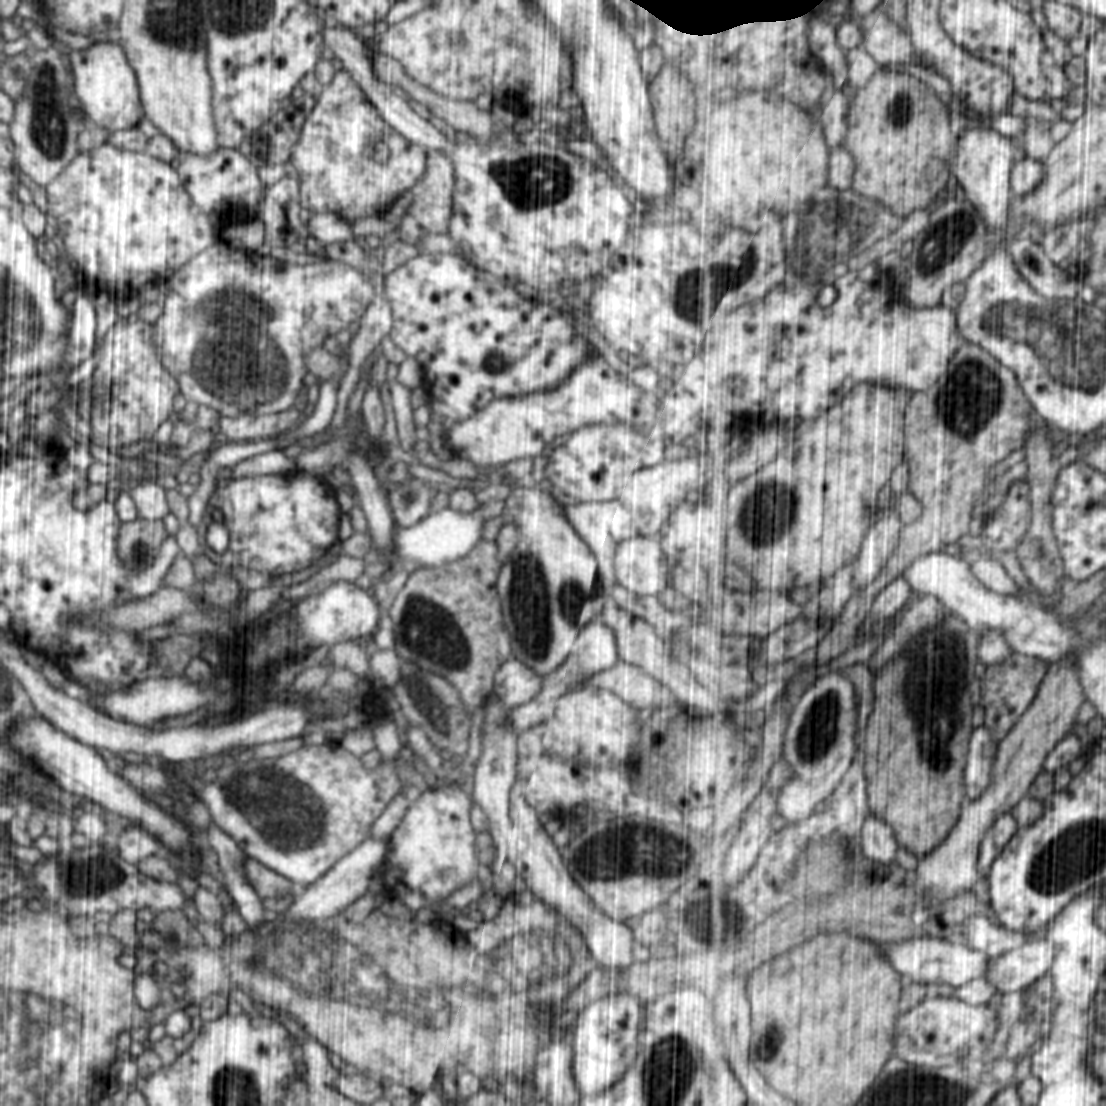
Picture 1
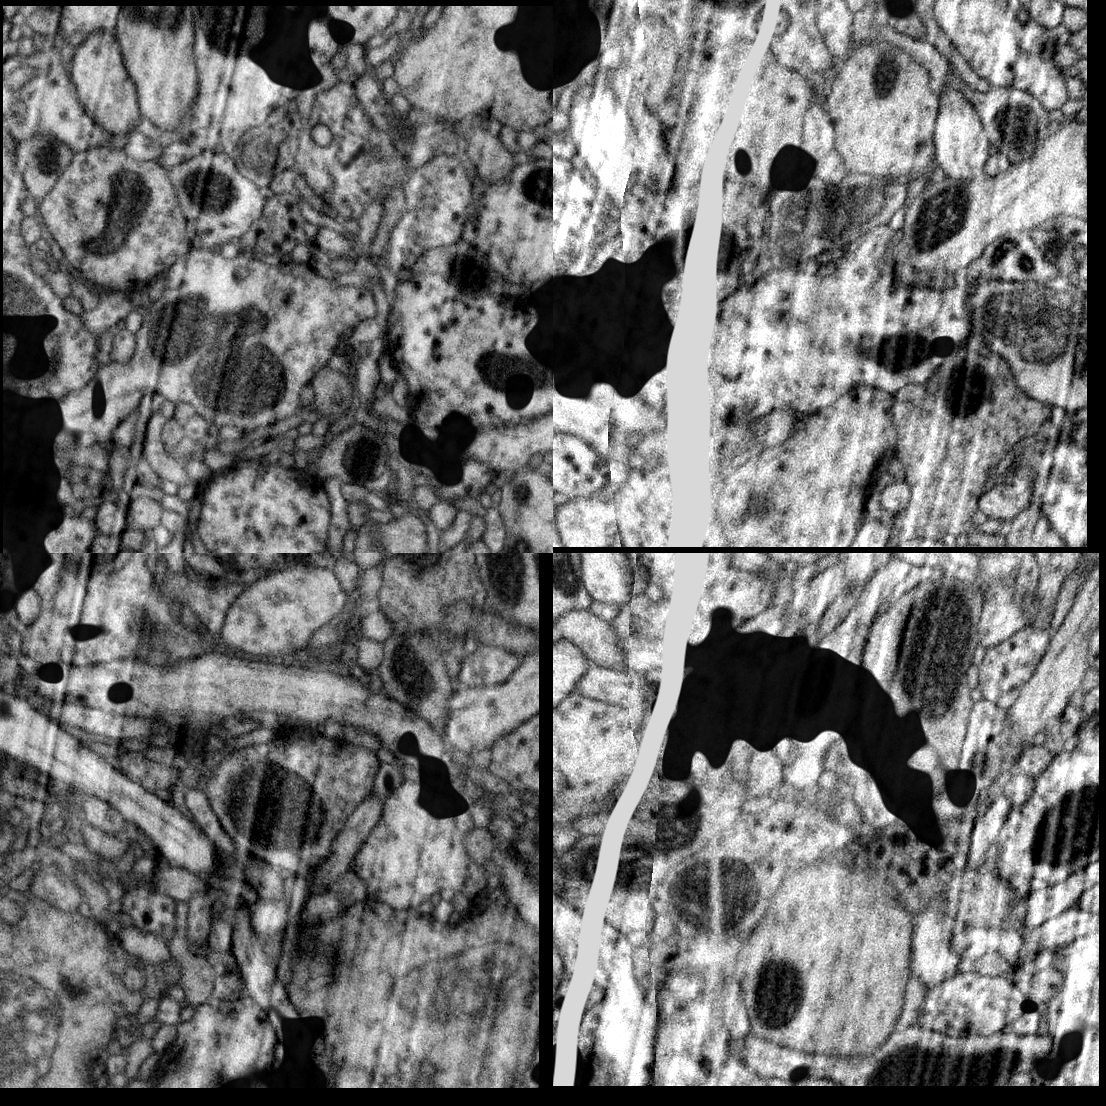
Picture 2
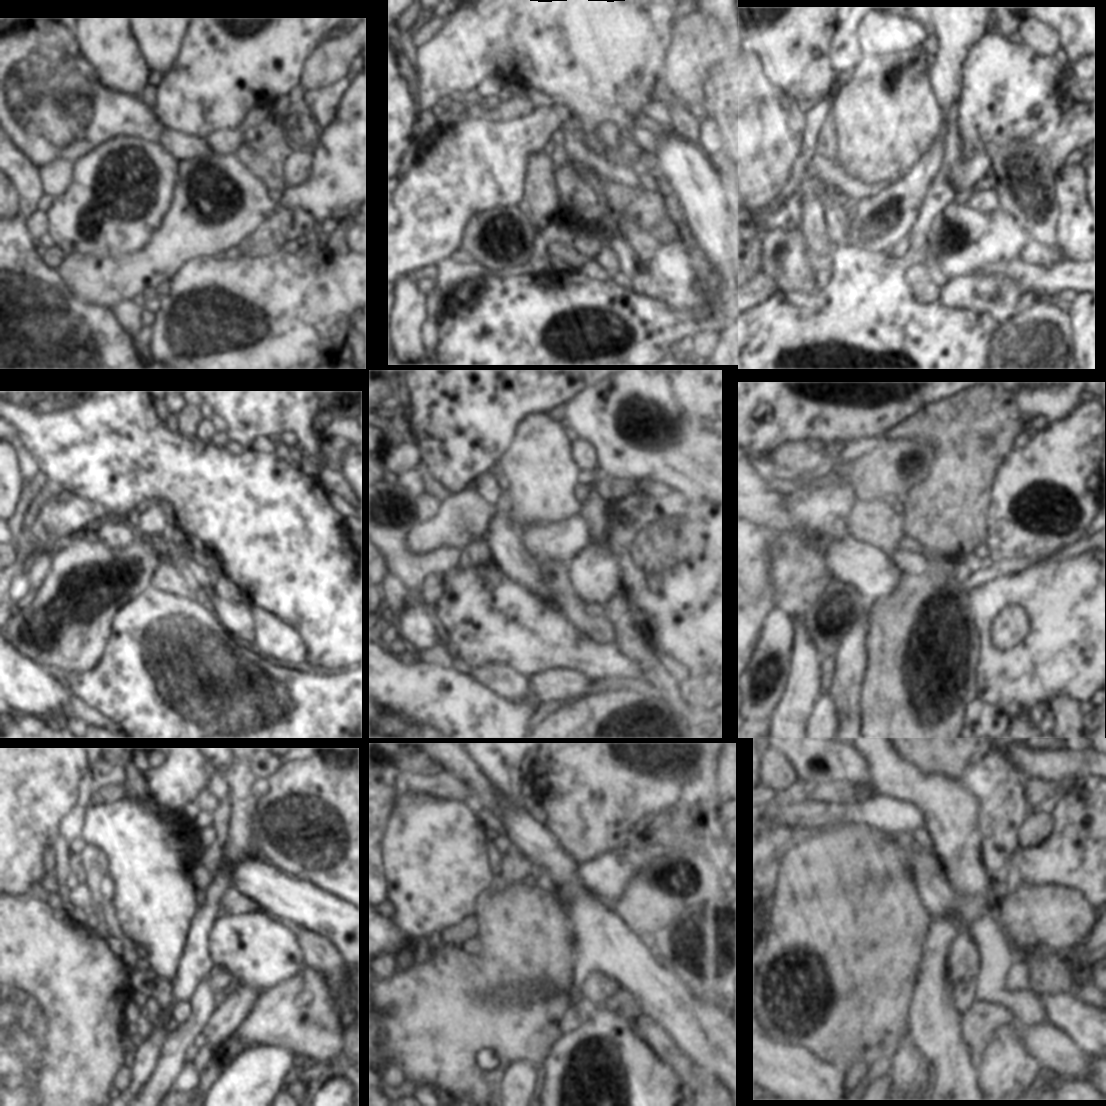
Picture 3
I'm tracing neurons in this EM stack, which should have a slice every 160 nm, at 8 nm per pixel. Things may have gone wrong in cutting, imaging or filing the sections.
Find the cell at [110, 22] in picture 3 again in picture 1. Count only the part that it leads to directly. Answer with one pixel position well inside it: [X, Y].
[104, 84]

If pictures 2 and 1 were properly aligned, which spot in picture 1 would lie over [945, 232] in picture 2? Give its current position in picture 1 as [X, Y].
[958, 244]

